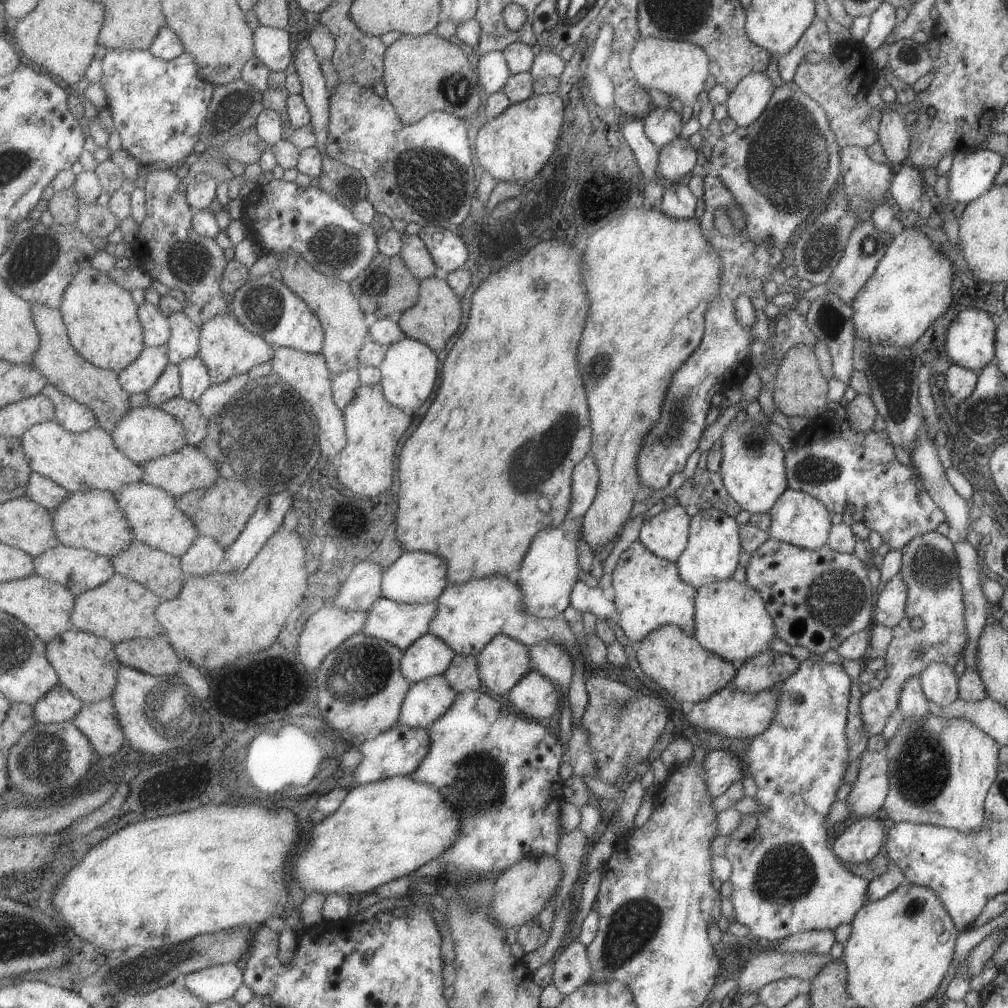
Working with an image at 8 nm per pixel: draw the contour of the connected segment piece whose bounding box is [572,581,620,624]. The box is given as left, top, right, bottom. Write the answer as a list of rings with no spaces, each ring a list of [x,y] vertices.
[[[583,581],[576,583],[572,595],[573,606],[580,612],[592,611],[599,619],[612,618],[618,624],[620,615],[615,602],[604,597],[602,589],[590,588]]]

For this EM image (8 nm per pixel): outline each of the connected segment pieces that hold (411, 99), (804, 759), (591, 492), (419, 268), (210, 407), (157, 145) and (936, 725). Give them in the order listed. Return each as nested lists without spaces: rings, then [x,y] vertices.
[[[438,33],[404,35],[389,46],[385,79],[388,98],[407,125],[423,121],[434,111],[446,111],[468,122],[475,121],[484,104],[484,88],[480,88],[481,76],[474,70],[468,51],[462,44],[444,39]]]
[[[806,659],[798,670],[789,676],[785,681],[779,684],[781,693],[779,694],[779,707],[772,724],[766,732],[752,738],[746,752],[746,762],[744,762],[745,776],[752,777],[758,785],[755,801],[764,808],[764,811],[755,816],[742,815],[742,822],[737,830],[733,831],[728,836],[731,838],[725,858],[730,860],[733,871],[729,878],[734,887],[733,895],[730,900],[736,912],[736,918],[740,924],[748,926],[751,930],[751,938],[756,942],[772,945],[785,939],[787,936],[792,936],[797,932],[811,930],[835,930],[844,922],[852,922],[856,913],[865,904],[869,903],[869,880],[852,874],[835,855],[832,848],[828,846],[827,831],[830,824],[826,821],[826,817],[830,812],[832,803],[836,801],[836,792],[845,784],[844,773],[848,765],[848,740],[846,739],[846,722],[848,722],[848,702],[850,702],[850,690],[852,690],[852,680],[839,663],[826,663],[826,661],[812,662],[812,659]]]
[[[588,454],[575,470],[575,496],[570,517],[574,519],[583,518],[586,510],[595,502],[600,482],[601,474],[595,457]]]
[[[405,234],[405,247],[401,255],[421,281],[443,274],[435,256],[432,256],[431,249],[419,234],[416,236]]]
[[[244,373],[235,376],[224,384],[213,384],[199,402],[205,415],[210,420],[216,418],[230,404],[230,400],[238,396],[240,391],[248,386],[250,379],[251,373]]]
[[[151,49],[109,51],[104,58],[103,68],[101,84],[107,93],[108,105],[115,114],[118,130],[123,136],[123,149],[130,157],[134,157],[141,165],[146,165],[160,160],[179,164],[192,156],[203,135],[210,106],[218,88],[200,76],[195,56],[186,51],[182,56],[167,61],[156,56]]]
[[[928,713],[923,719],[917,719],[916,717],[904,717],[902,719],[901,715],[898,715],[897,718],[899,725],[897,726],[894,736],[887,740],[887,745],[884,748],[889,764],[887,773],[890,777],[888,794],[883,806],[887,812],[886,816],[894,820],[896,823],[908,821],[911,823],[952,827],[953,829],[964,832],[977,831],[980,828],[980,825],[984,824],[984,820],[986,820],[984,810],[985,798],[1000,769],[998,752],[1001,746],[989,734],[980,730],[978,726],[972,724],[970,720],[964,717],[946,718]]]

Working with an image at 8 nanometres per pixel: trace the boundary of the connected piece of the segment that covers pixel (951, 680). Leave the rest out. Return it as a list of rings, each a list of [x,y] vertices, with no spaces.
[[[931,662],[919,677],[924,694],[939,707],[948,706],[960,698],[959,677],[949,664]]]

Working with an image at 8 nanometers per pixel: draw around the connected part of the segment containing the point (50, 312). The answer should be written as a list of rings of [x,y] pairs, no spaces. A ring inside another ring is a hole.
[[[34,304],[33,312],[43,336],[43,344],[35,356],[35,366],[48,377],[49,384],[56,385],[72,398],[92,408],[98,415],[100,426],[113,434],[135,408],[132,404],[131,392],[124,388],[121,381],[121,373],[96,366],[80,354],[79,349],[72,342],[71,332],[61,309]]]

